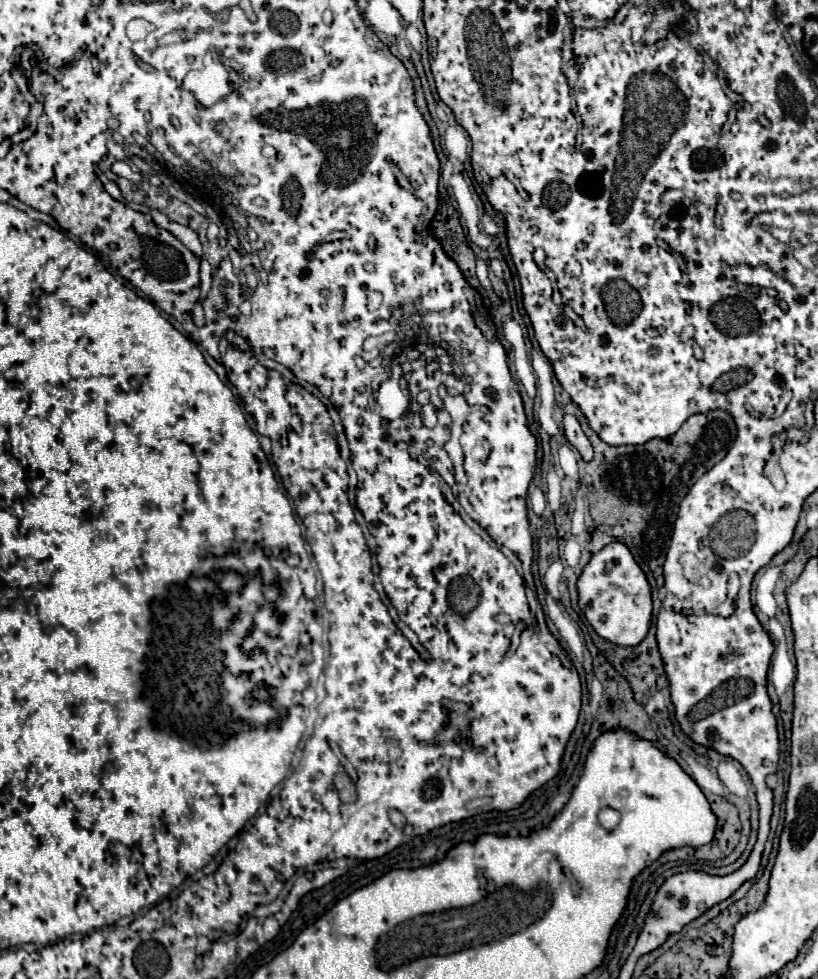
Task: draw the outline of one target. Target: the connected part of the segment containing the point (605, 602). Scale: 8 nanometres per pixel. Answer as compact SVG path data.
M616 540L592 556L578 578L578 594L584 616L602 638L620 646L636 646L646 638L652 620L652 592L626 544Z

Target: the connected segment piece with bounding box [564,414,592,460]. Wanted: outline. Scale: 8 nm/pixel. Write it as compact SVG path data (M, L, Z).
M564 414L564 436L572 446L578 448L578 452L582 454L584 460L592 460L592 444L586 438L586 434L582 432L580 422L572 414Z

